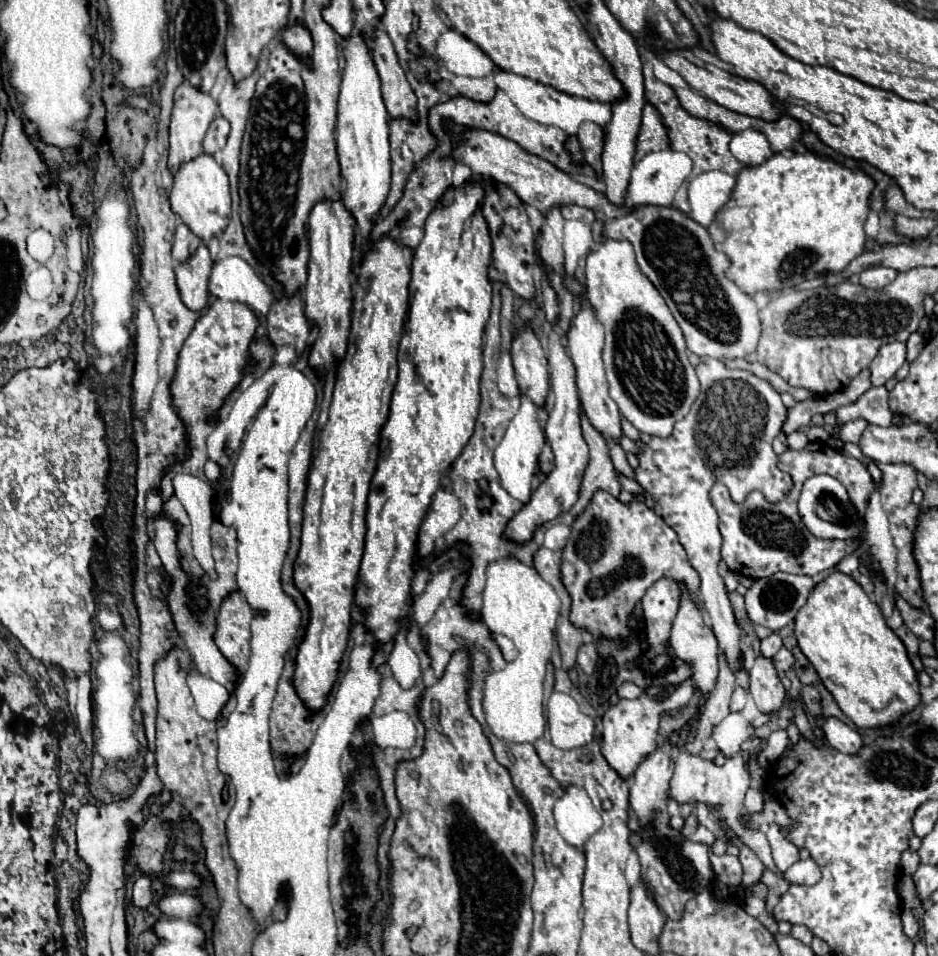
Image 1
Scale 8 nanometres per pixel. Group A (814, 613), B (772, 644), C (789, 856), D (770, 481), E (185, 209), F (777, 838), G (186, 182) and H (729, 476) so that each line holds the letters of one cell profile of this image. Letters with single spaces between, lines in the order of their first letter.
A
B
C F
D H
E G

